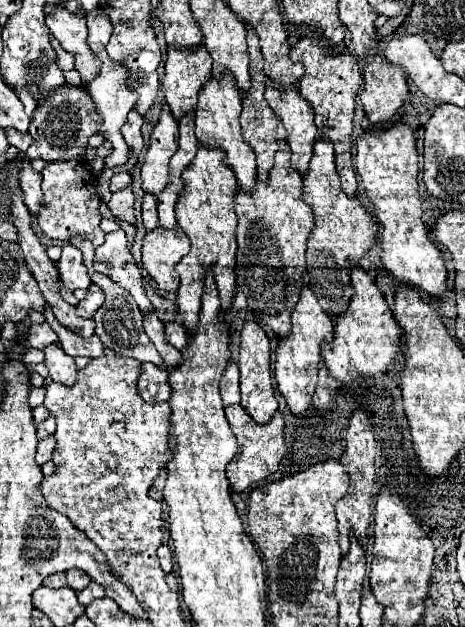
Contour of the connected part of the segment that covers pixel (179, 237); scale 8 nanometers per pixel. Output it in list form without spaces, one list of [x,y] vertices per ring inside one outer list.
[[[154,228],[144,236],[142,268],[152,276],[162,292],[176,292],[180,276],[174,266],[190,252],[190,240],[180,228],[164,230]]]

